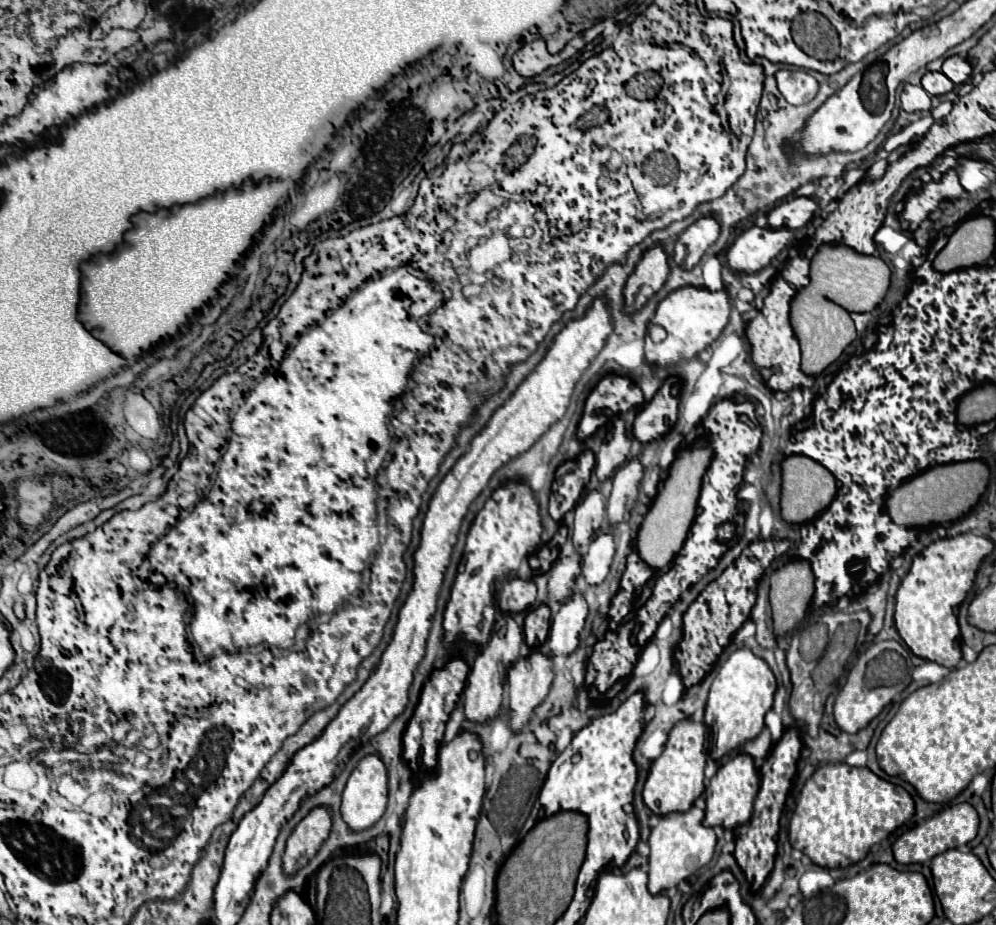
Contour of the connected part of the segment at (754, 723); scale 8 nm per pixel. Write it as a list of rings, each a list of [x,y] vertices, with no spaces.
[[[737,648],[729,660],[721,666],[717,672],[713,686],[709,690],[707,706],[705,706],[705,718],[703,724],[713,732],[715,736],[715,758],[719,760],[727,756],[729,752],[737,750],[745,742],[757,738],[757,734],[763,730],[763,718],[765,712],[773,704],[775,694],[775,676],[769,670],[769,666],[757,658],[749,648]]]

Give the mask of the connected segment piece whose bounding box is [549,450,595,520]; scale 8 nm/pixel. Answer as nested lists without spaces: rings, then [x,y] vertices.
[[[583,450],[581,456],[563,462],[555,472],[555,482],[551,488],[549,514],[555,520],[563,520],[563,516],[577,504],[583,488],[591,478],[591,470],[595,466],[595,456],[591,450]]]

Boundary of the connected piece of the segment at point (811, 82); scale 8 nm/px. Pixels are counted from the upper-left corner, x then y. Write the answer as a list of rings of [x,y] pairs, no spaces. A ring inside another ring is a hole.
[[[779,70],[777,88],[789,104],[807,104],[819,90],[819,84],[805,70]]]

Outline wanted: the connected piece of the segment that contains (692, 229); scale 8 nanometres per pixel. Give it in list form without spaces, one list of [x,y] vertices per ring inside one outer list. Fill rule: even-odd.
[[[705,214],[697,222],[693,222],[677,240],[673,260],[685,268],[693,268],[705,250],[719,238],[721,224],[715,214]]]

